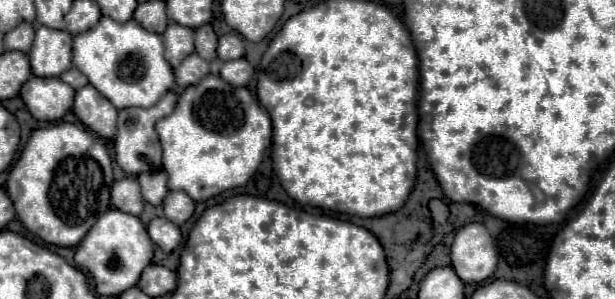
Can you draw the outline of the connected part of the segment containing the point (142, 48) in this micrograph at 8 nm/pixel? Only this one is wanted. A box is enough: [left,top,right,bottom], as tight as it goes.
[73,17,175,111]

